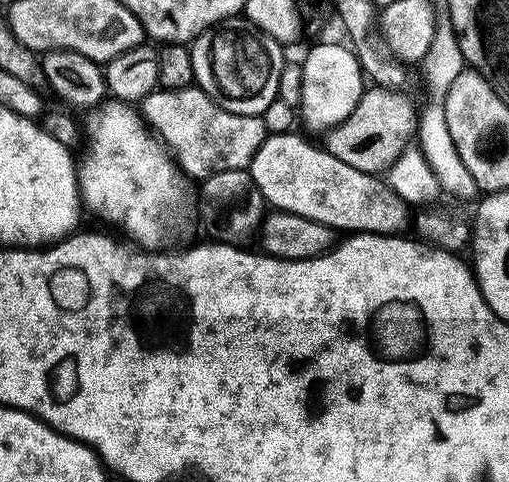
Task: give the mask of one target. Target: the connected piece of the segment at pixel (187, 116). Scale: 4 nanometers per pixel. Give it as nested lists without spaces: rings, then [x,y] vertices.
[[[196,87],[154,91],[140,102],[139,109],[146,122],[172,149],[181,168],[195,179],[219,171],[248,169],[255,159],[255,151],[259,151],[267,136],[260,116],[227,111]]]

